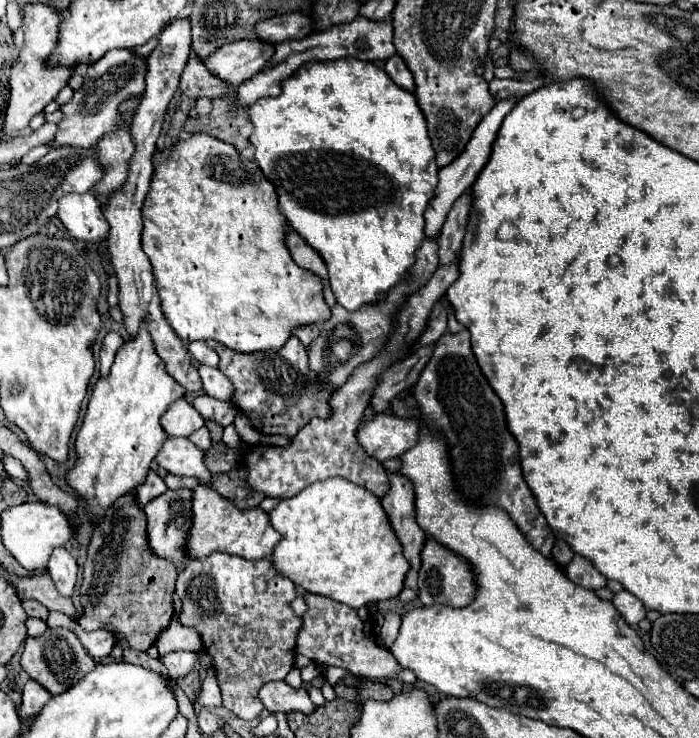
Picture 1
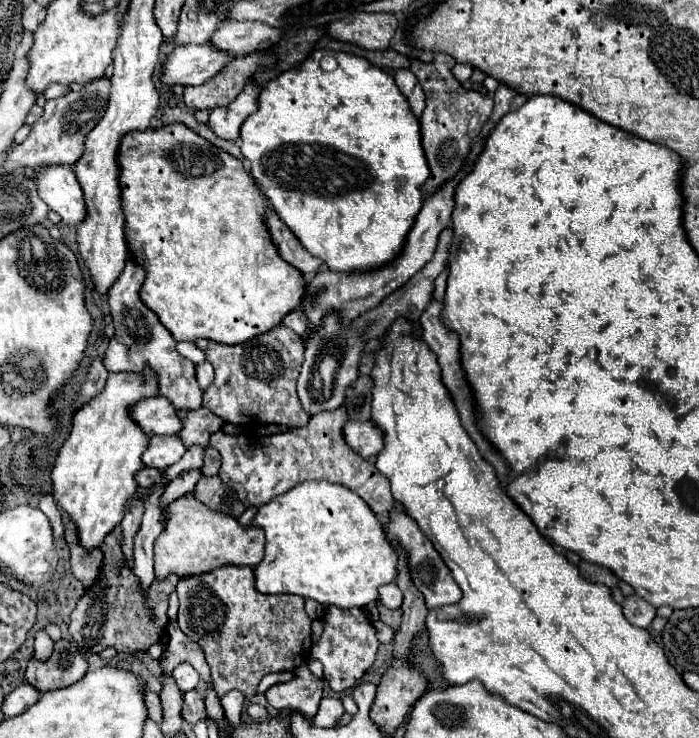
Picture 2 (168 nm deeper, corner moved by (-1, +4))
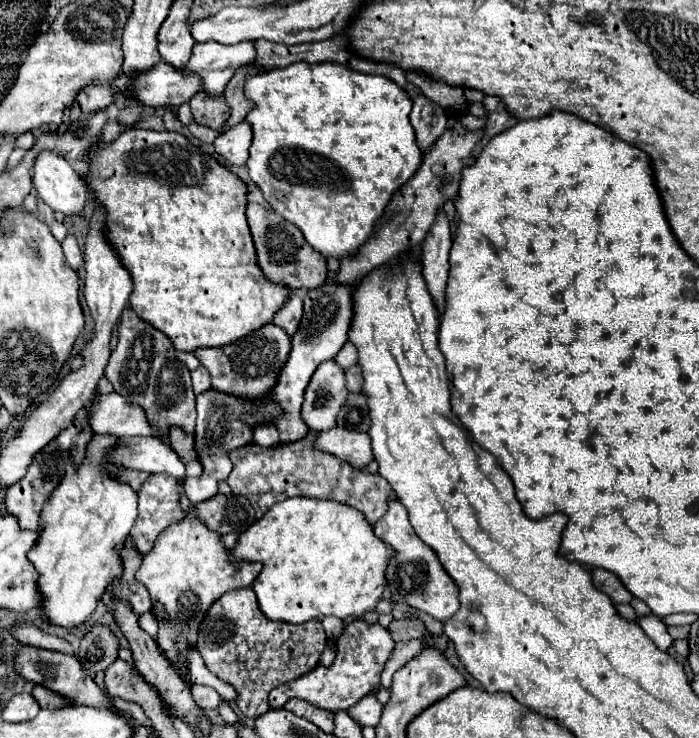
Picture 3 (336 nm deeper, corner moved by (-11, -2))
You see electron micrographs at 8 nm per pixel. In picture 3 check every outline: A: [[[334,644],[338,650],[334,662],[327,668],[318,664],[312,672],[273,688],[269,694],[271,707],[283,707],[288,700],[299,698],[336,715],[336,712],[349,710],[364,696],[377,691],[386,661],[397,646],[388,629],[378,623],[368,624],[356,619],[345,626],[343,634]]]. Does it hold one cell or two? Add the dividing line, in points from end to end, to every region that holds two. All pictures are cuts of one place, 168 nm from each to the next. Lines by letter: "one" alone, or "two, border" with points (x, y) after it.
A: one

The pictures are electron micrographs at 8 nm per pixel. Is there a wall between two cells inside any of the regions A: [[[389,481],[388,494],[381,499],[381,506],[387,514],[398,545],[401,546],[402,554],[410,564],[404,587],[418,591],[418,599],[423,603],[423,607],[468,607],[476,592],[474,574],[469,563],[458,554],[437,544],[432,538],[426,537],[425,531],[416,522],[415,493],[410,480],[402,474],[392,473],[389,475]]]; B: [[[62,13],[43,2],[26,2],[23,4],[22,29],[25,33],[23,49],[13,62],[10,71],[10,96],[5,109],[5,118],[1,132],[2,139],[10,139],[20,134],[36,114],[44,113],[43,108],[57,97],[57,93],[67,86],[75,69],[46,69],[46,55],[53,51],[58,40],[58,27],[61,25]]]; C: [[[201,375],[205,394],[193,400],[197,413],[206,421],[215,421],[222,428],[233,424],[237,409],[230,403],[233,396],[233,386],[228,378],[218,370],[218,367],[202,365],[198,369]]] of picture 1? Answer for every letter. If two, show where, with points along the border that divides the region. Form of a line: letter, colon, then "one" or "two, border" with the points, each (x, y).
A: two, border (426, 537), (419, 552), (418, 590)
B: one
C: two, border (205, 394), (217, 399), (229, 402)

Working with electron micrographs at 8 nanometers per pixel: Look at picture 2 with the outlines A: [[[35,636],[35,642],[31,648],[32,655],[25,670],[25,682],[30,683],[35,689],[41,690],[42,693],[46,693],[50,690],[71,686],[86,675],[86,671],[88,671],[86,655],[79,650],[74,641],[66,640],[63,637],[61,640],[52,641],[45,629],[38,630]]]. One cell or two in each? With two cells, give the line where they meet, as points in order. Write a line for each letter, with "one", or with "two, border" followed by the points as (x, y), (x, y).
A: two, border (54, 641), (52, 652), (45, 660), (38, 659), (32, 655)

